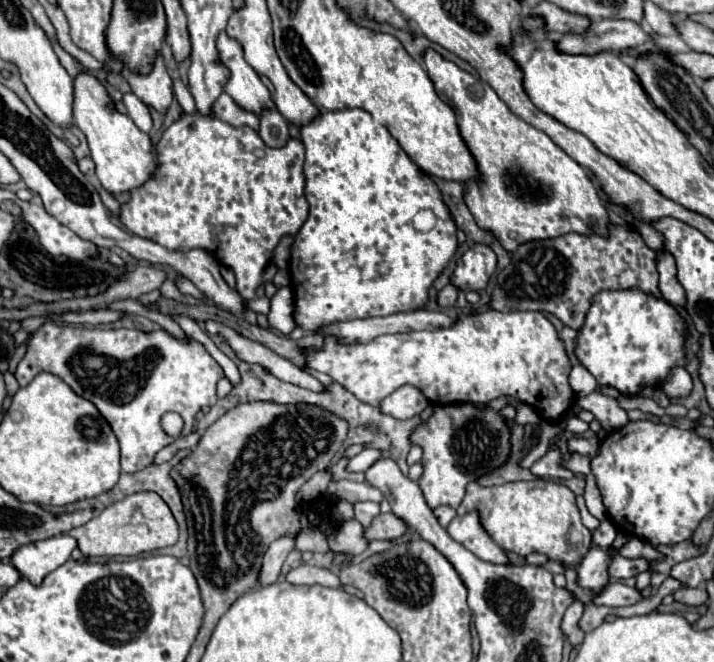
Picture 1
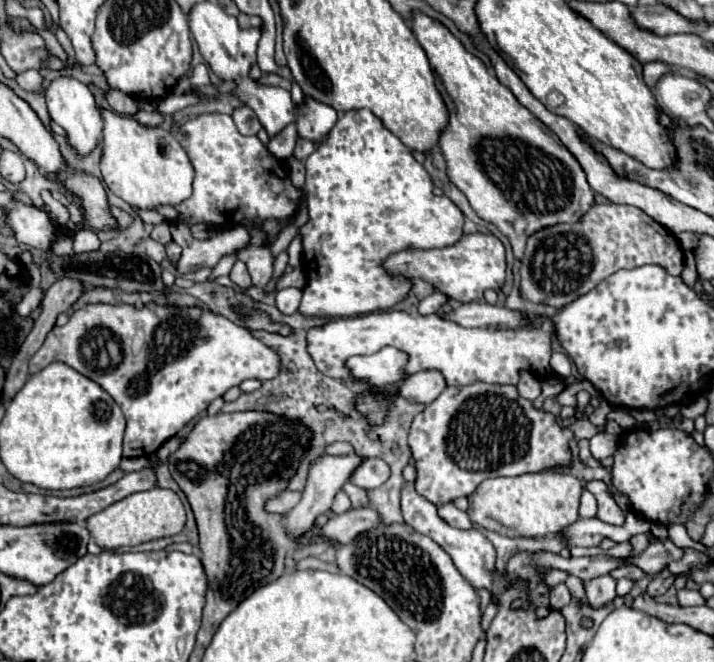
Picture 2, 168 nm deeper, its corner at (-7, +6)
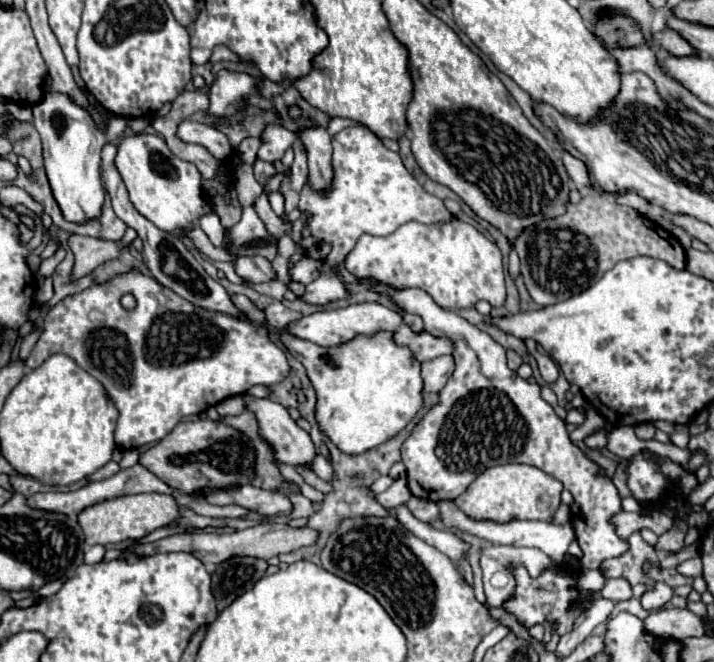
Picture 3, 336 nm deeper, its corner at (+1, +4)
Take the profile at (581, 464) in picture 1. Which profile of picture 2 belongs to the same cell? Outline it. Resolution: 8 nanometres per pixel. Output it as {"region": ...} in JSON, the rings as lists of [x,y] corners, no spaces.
{"region":[[[606,431],[594,435],[590,439],[590,451],[592,451],[592,457],[594,459],[604,459],[604,457],[610,457],[618,447],[618,437],[616,435],[610,435]]]}

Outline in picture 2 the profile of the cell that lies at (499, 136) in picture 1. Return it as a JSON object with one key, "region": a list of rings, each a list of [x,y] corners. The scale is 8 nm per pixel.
{"region":[[[414,11],[412,31],[426,51],[434,73],[454,99],[456,113],[452,113],[450,125],[440,137],[440,149],[446,157],[450,181],[468,197],[478,217],[496,225],[500,233],[508,237],[514,257],[518,260],[524,256],[527,238],[532,233],[556,223],[578,223],[594,205],[594,191],[588,185],[578,159],[560,143],[556,133],[522,107],[512,91],[504,87],[478,57],[468,53],[444,25]]]}

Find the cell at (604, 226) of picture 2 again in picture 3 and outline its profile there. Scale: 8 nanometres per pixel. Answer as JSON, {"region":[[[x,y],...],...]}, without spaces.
{"region":[[[594,191],[584,193],[580,203],[566,205],[564,215],[526,227],[518,235],[514,249],[520,257],[524,283],[532,299],[542,307],[582,293],[592,283],[600,281],[618,261],[638,255],[662,259],[674,269],[686,267],[686,251],[672,233],[654,225],[654,221],[646,219],[636,209],[618,205],[614,197],[610,199]]]}

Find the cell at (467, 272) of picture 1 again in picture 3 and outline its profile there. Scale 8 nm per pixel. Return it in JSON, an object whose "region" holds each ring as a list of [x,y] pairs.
{"region":[[[456,217],[448,223],[432,223],[424,225],[418,221],[410,221],[400,225],[392,235],[378,237],[378,235],[362,235],[354,249],[346,255],[344,267],[354,277],[374,277],[382,283],[394,287],[420,287],[432,295],[432,299],[444,309],[468,309],[474,307],[478,301],[488,301],[492,307],[502,307],[506,301],[506,287],[504,287],[504,267],[502,267],[502,253],[486,239],[478,229],[470,223],[462,223]]]}

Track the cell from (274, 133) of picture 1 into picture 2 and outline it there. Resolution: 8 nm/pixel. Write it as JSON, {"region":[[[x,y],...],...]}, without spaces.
{"region":[[[290,123],[290,125],[286,125],[280,133],[276,133],[276,135],[270,137],[268,149],[270,149],[270,153],[272,153],[274,157],[278,157],[278,159],[288,159],[288,157],[292,157],[296,139],[298,139],[298,131],[296,131],[294,123]]]}

